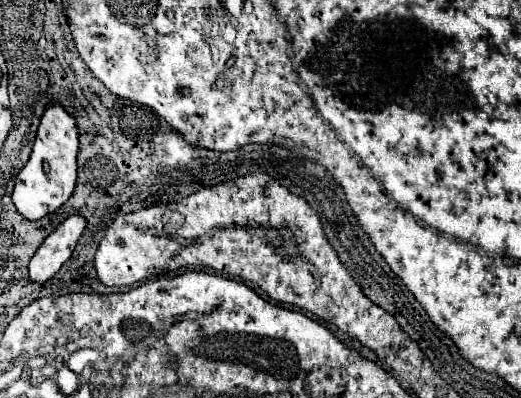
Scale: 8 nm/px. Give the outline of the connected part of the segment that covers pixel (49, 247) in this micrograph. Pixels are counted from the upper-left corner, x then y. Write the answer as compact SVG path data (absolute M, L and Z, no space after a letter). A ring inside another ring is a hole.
M69 216L63 220L39 246L29 262L29 278L33 282L45 282L71 258L81 234L85 230L85 218Z

